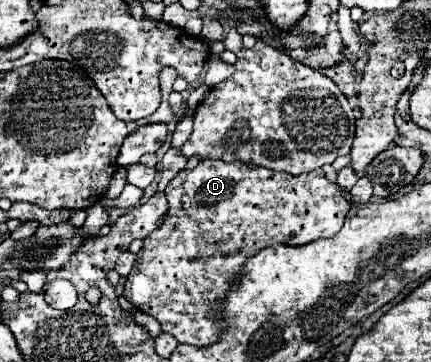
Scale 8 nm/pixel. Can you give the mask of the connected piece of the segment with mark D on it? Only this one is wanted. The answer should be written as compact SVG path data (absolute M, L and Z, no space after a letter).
M216 158L202 160L194 170L182 170L166 188L168 214L164 226L144 238L142 250L136 254L136 266L126 278L124 298L138 306L144 314L156 318L166 334L172 334L178 342L194 346L210 346L220 340L226 324L210 312L218 302L224 302L232 284L238 278L244 262L272 244L304 246L318 238L334 236L350 210L350 202L340 194L338 186L324 178L324 172L312 170L300 176L274 172L268 168L244 164L244 162L220 162Z

